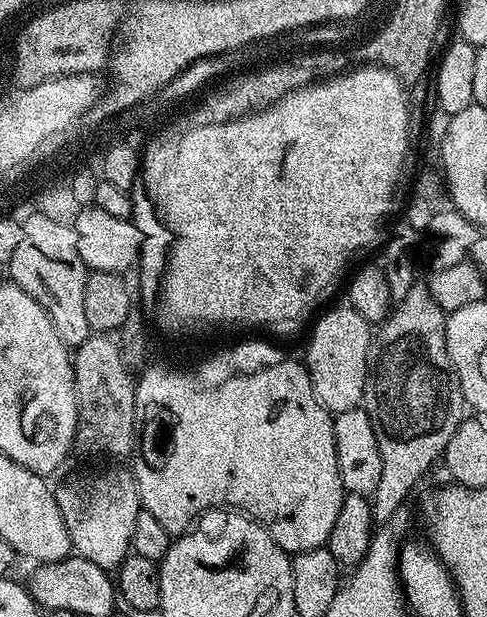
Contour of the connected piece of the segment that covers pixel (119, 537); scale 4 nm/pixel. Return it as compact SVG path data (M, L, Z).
M122 468L82 474L57 485L54 493L73 551L106 571L117 569L131 551L135 521L142 508L135 475Z

